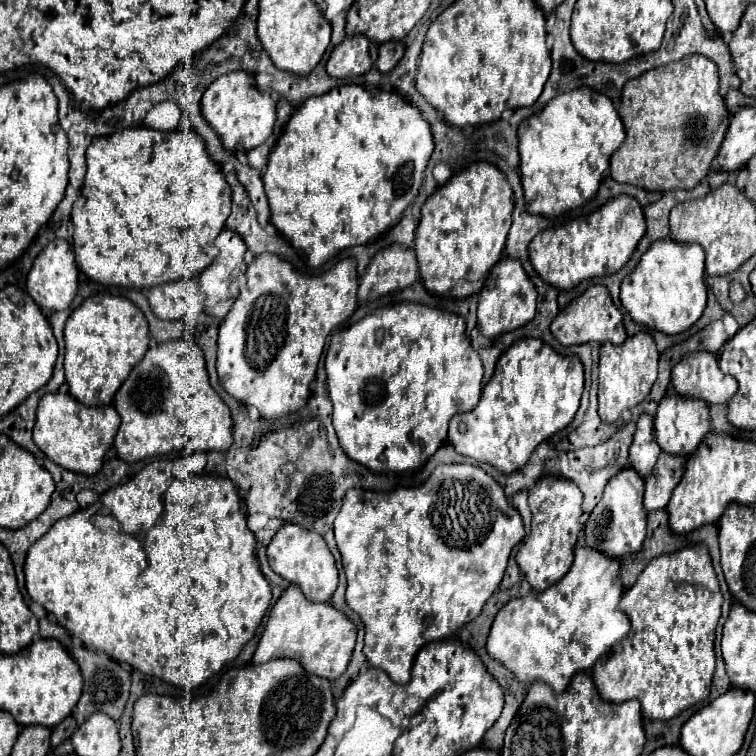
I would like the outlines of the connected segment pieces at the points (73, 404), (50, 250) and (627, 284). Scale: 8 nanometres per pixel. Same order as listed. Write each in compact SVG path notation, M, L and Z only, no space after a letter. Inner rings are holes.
M54 392L40 398L34 424L34 442L54 464L70 472L92 476L102 468L104 454L112 446L118 426L120 426L120 416L116 408L84 406L70 394Z
M52 240L34 260L32 270L28 272L26 292L42 310L66 310L76 296L78 288L78 268L74 252L66 240Z
M668 238L654 242L634 272L624 278L620 300L630 318L638 324L668 336L686 332L706 308L704 250L700 244L680 244Z

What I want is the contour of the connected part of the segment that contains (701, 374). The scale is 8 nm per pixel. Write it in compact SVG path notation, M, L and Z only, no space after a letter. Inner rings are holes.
M692 352L672 370L672 388L680 396L700 398L706 404L726 404L736 394L738 382L720 370L716 354Z

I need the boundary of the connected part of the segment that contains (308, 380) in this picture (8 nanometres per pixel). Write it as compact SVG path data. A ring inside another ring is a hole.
M256 256L246 270L246 280L248 282L240 290L240 296L220 322L216 370L222 388L240 404L256 406L262 418L282 418L298 412L306 404L328 334L348 320L358 306L356 292L360 278L356 272L356 260L342 260L320 276L304 276L280 256Z

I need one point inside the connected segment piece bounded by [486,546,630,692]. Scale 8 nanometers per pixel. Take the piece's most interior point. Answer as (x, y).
(579, 620)

